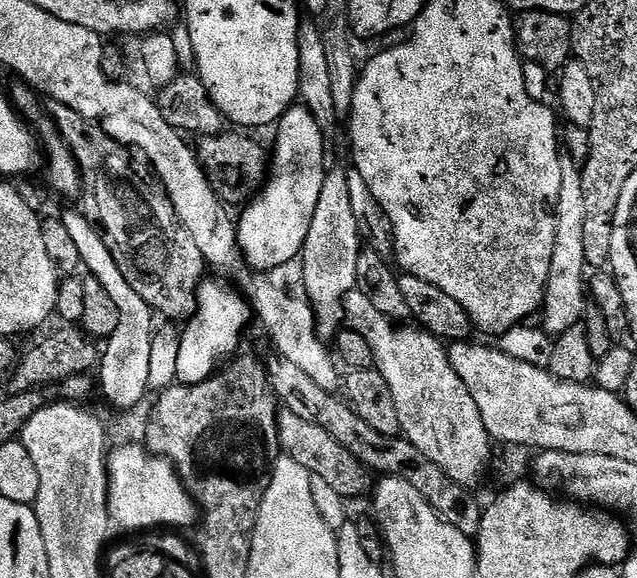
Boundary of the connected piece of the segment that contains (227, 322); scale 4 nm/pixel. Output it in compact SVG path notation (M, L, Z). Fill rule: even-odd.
M212 278L206 279L198 288L197 310L188 317L184 325L186 328L180 329L181 341L177 363L177 380L180 383L203 382L234 355L232 352L236 350L237 343L241 340L241 331L244 330L249 318L251 320L251 309L242 293L233 288L232 290L225 284L216 284Z

